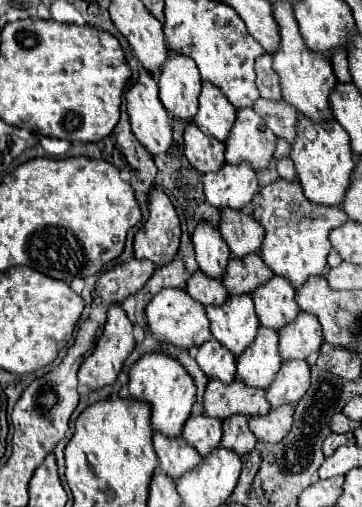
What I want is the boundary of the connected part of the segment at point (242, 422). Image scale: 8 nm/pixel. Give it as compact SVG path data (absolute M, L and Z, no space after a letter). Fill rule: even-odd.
M231 416L223 422L223 438L221 446L233 450L239 456L247 456L255 448L255 436L247 428L245 416Z

